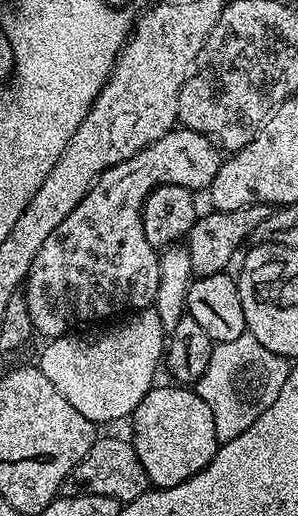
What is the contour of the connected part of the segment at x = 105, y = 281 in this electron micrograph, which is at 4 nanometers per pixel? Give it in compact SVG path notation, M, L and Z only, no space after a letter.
M176 126L170 132L166 132L161 138L157 138L157 142L153 142L149 146L145 146L137 154L133 154L133 158L125 158L125 162L117 162L117 166L102 172L95 180L95 185L89 190L89 194L85 194L85 198L81 198L81 202L75 207L73 214L69 214L69 218L65 218L65 222L61 222L61 226L57 226L57 230L53 230L53 234L49 234L49 238L45 238L44 244L41 245L41 250L37 250L37 258L33 258L33 266L29 266L29 274L25 281L25 295L29 306L32 329L38 335L40 332L43 338L54 338L68 335L74 329L71 328L74 324L87 324L90 320L103 320L106 316L117 315L118 312L134 314L140 310L150 309L155 303L155 295L159 285L160 253L153 246L149 246L149 238L145 238L145 230L141 226L141 214L145 206L145 198L149 198L149 194L157 186L165 186L166 184L185 186L192 190L200 190L199 188L203 188L203 190L210 189L213 178L217 178L217 170L223 165L223 161L224 157L221 155L220 149L216 148L208 136L202 136L199 132Z

